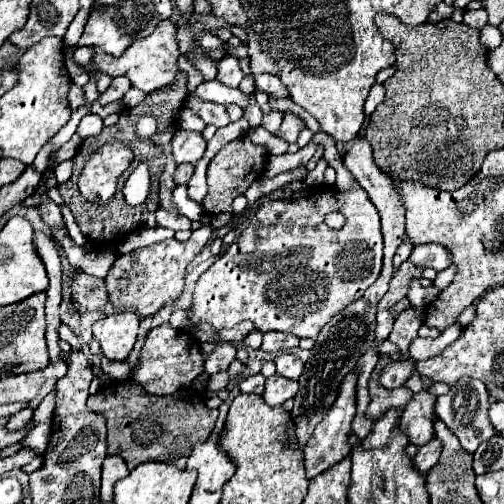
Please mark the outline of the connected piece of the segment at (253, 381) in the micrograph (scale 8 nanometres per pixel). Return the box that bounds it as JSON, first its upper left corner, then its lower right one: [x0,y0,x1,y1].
[239,374,265,394]

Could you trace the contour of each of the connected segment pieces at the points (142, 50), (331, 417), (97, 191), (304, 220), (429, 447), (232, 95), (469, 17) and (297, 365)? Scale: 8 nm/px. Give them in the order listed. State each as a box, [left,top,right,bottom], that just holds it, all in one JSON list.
[[83,20,179,92],[303,374,357,478],[79,144,133,202],[183,184,383,340],[411,438,441,474],[197,82,249,110],[463,9,488,29],[275,354,303,380]]

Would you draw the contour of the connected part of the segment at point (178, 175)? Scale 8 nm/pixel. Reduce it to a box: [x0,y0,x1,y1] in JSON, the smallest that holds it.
[175,164,193,186]

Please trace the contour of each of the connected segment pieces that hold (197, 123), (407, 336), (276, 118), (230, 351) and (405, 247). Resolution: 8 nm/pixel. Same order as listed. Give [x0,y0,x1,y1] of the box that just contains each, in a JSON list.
[[179,108,205,132],[389,308,423,360],[261,110,283,134],[205,344,237,374],[393,242,413,274]]

